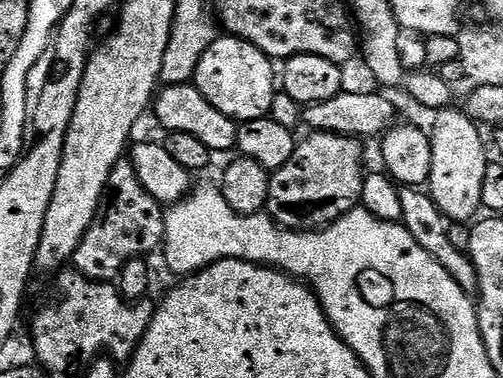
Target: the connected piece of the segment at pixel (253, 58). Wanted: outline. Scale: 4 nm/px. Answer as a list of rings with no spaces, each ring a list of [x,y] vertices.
[[[218,36],[211,48],[203,52],[192,85],[199,92],[203,92],[206,100],[228,118],[238,123],[250,122],[266,117],[271,108],[275,93],[273,66],[271,59],[259,48],[255,48],[255,44],[245,41],[244,38]]]

